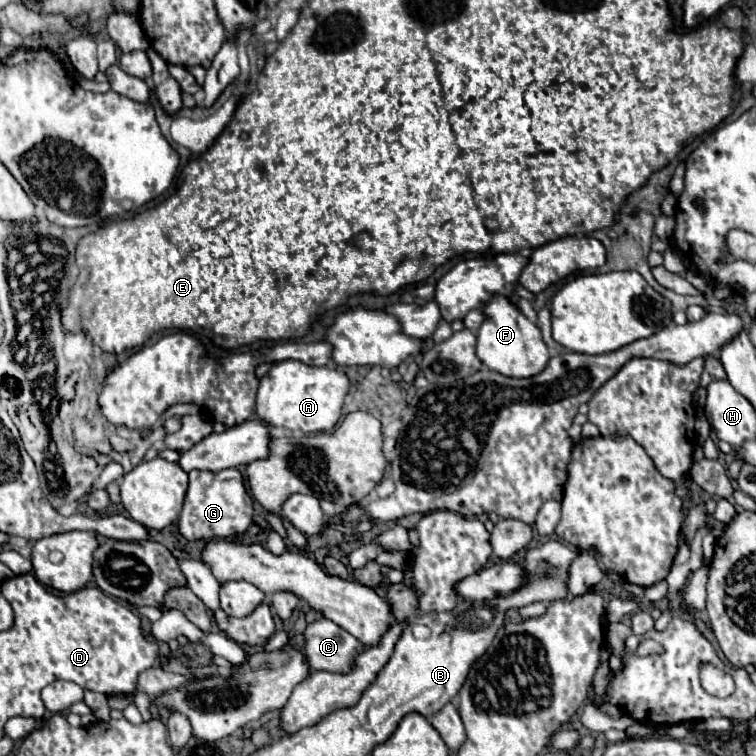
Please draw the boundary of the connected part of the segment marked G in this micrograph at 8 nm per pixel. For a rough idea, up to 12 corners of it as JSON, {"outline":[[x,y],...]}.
{"outline":[[237,469],[189,471],[187,541],[229,539],[253,521]]}

